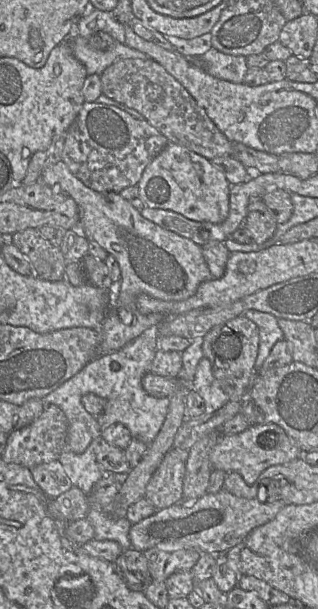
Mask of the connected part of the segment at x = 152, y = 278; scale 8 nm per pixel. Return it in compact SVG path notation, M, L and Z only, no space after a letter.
M63 160L47 167L40 181L75 200L80 212L78 232L114 256L121 269L121 282L115 285L114 308L108 309L102 324L102 341L97 357L122 349L143 333L156 334L165 317L140 313L136 309L136 297L140 293L166 301L180 301L194 295L203 282L214 279L201 246L145 219L120 193L101 193L87 187L70 172Z

